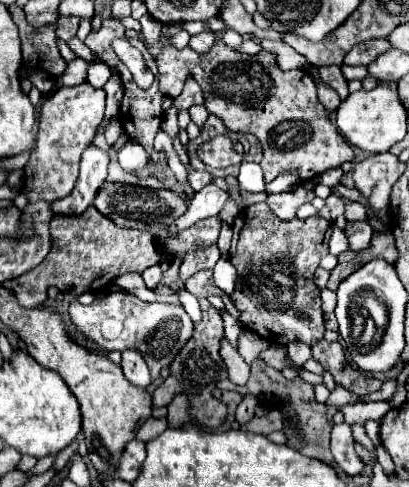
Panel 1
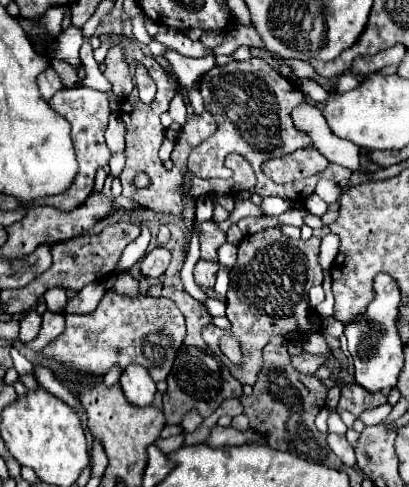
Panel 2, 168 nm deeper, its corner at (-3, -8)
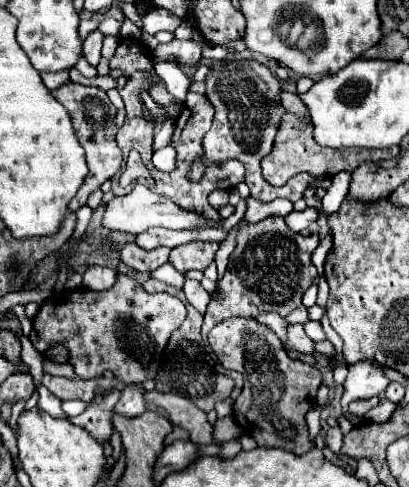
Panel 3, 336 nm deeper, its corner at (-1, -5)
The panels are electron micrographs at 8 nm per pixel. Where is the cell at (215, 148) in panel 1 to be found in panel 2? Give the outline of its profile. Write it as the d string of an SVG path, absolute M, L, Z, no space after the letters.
M251 58L247 62L233 62L233 64L225 64L225 66L213 66L209 72L205 72L201 76L201 96L205 100L205 110L211 112L215 116L217 122L217 132L201 142L191 154L189 154L189 172L199 176L199 178L231 178L231 170L225 166L225 156L231 152L237 152L241 156L245 156L257 176L257 186L255 192L265 198L265 196L281 196L293 202L305 202L305 198L309 198L315 190L315 184L321 178L327 180L347 180L351 176L349 168L343 168L339 164L331 164L311 176L311 178L303 178L303 180L295 180L291 184L275 184L273 180L269 180L263 170L261 164L265 160L269 160L269 156L289 156L291 152L299 150L299 148L311 148L311 136L307 136L305 132L299 132L299 128L295 128L293 120L291 120L291 112L295 106L305 104L305 94L293 86L291 80L283 78L277 74L277 70L273 70L263 58Z

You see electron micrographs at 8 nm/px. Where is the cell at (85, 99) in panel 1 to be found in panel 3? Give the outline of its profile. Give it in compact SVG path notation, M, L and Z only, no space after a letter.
M67 81L67 83L59 85L55 91L51 91L51 95L67 109L67 113L69 113L69 117L73 121L75 135L77 135L81 147L85 149L85 157L87 157L87 165L89 165L89 175L87 175L85 183L81 185L81 189L77 191L73 201L69 203L69 211L75 213L79 207L85 205L89 193L99 189L103 181L111 179L121 169L123 153L121 153L121 149L117 147L117 141L115 141L115 135L119 131L119 127L115 125L117 109L113 107L113 103L109 101L109 97L107 97L107 93L103 89L85 87L85 85L73 83L73 81Z

